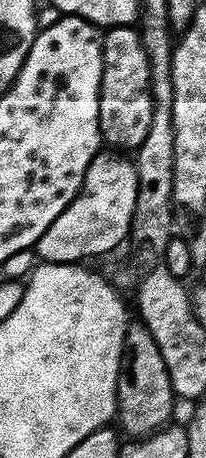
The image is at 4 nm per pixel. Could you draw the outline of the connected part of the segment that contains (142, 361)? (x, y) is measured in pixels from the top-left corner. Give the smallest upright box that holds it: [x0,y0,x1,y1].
[115,324,175,440]

